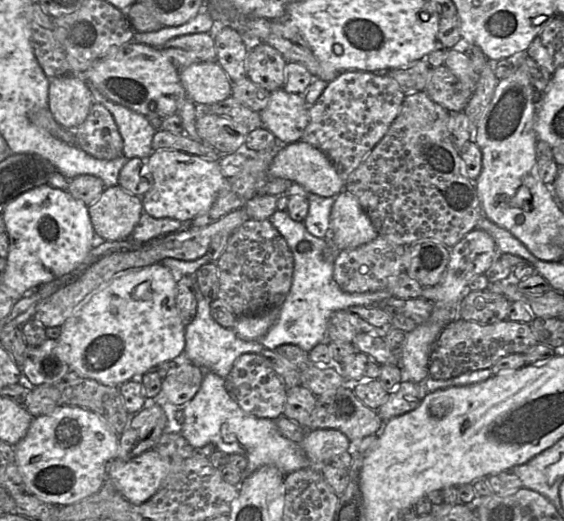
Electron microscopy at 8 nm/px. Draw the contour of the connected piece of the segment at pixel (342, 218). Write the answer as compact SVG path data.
M347 190L338 194L330 215L331 241L341 251L371 242L379 236L356 197Z

